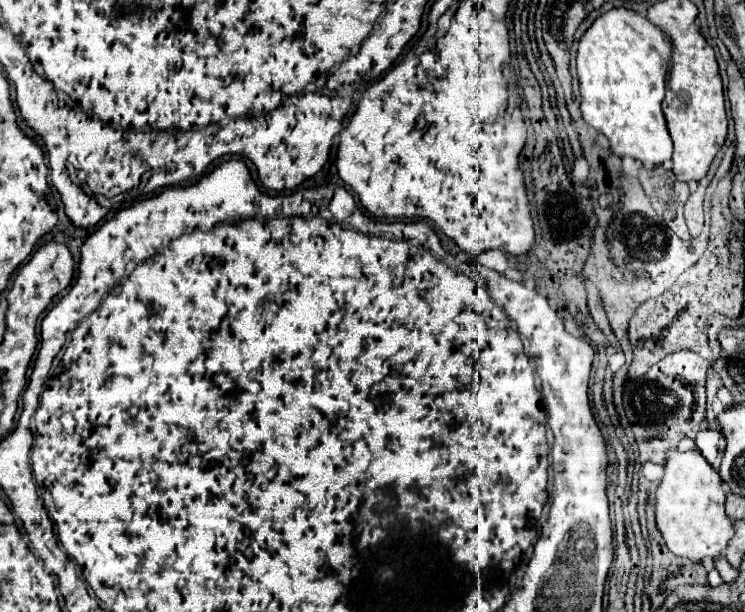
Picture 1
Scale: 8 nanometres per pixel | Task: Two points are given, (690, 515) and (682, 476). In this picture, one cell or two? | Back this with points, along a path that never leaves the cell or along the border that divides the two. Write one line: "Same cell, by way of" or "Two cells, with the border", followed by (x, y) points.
Same cell, by way of (687, 496)

